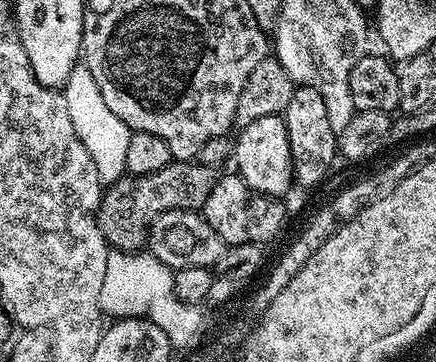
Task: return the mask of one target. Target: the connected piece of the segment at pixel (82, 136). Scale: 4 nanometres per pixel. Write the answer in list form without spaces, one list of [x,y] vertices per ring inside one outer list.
[[[84,62],[78,63],[77,68],[71,70],[71,78],[67,78],[63,95],[67,102],[67,110],[71,114],[71,126],[75,126],[75,134],[79,134],[79,142],[83,142],[83,146],[87,146],[87,154],[91,154],[91,162],[95,162],[95,170],[99,174],[102,185],[113,184],[120,176],[126,175],[127,142],[131,142],[131,129],[123,122],[123,118],[117,117],[112,112],[107,106],[107,102],[103,102],[103,94],[99,94],[95,74],[91,74],[91,70]]]

